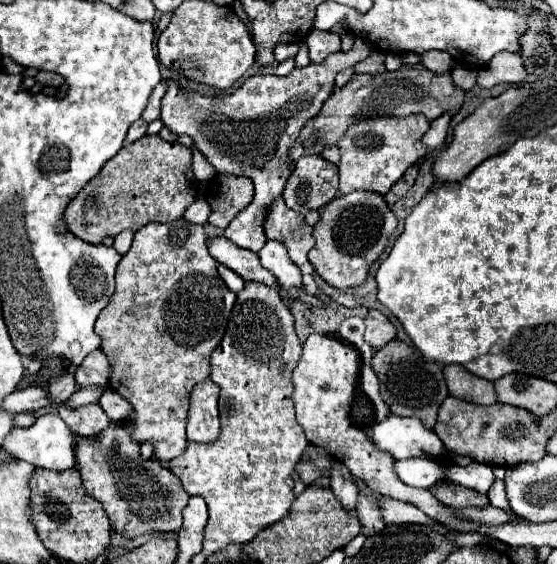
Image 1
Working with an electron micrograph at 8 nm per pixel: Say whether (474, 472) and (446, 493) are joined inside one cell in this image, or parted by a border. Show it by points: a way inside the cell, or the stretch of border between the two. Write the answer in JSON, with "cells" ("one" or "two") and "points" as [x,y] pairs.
{"cells":"two","points":[[443,481],[448,481],[452,484],[463,486],[464,488],[477,490],[478,492],[487,494]]}

